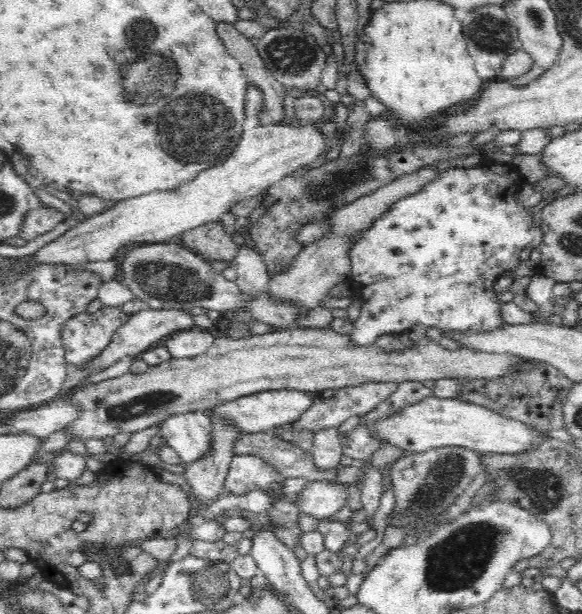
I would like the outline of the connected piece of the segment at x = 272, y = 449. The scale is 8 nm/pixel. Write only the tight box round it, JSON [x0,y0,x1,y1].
[234,430,364,485]

